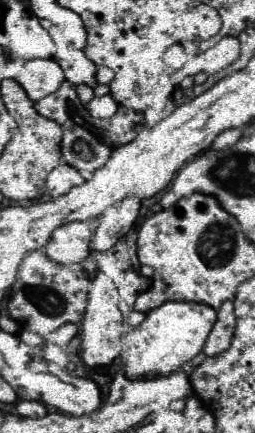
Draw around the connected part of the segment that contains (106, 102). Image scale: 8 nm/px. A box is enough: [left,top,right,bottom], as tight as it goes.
[87,95,117,119]

